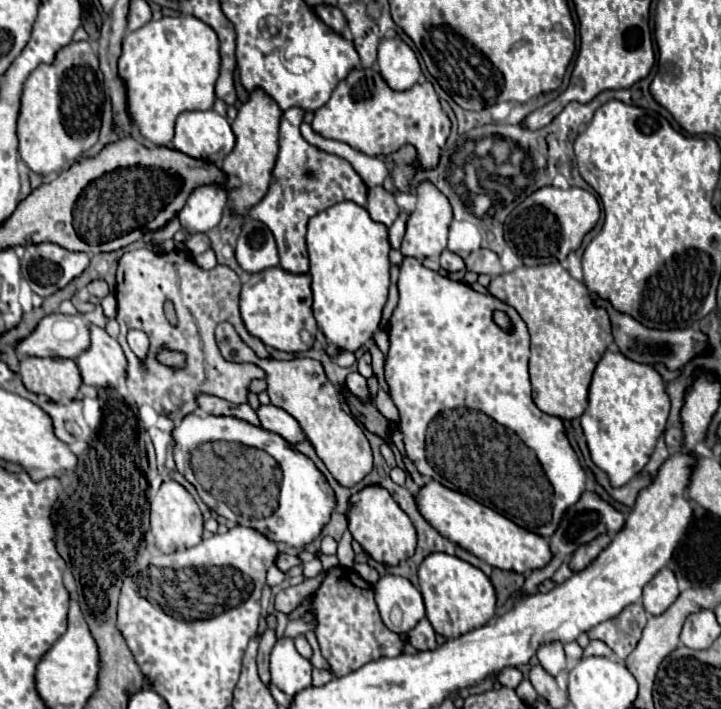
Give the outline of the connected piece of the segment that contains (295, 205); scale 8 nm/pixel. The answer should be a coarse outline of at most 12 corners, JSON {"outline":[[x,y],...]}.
{"outline":[[289,108],[275,182],[249,210],[277,240],[281,268],[309,272],[311,216],[367,186],[339,156],[299,132]]}

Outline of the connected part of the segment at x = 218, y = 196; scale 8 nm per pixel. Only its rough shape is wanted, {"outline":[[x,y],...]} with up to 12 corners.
{"outline":[[217,184],[191,192],[177,218],[189,234],[219,224],[227,192]]}

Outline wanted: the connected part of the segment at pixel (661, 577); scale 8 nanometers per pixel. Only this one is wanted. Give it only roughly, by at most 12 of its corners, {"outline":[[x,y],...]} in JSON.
{"outline":[[663,568],[643,588],[643,608],[659,616],[679,596],[675,574]]}

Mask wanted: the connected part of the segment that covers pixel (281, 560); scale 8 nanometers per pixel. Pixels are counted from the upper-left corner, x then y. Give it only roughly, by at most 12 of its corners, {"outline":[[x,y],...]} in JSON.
{"outline":[[281,554],[275,564],[287,572],[294,566],[302,565],[297,556]]}

